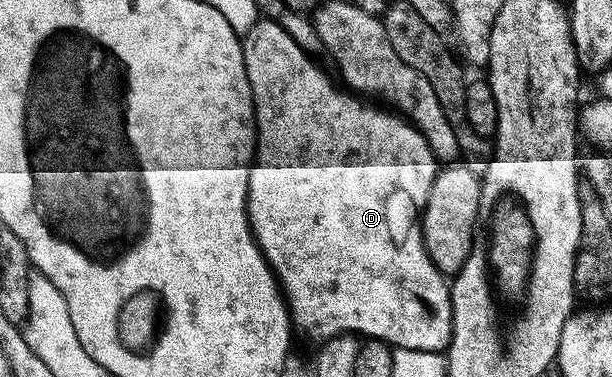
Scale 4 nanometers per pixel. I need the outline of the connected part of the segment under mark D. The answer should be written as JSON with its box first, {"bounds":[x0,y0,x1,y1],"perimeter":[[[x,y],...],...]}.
{"bounds":[242,19,454,353],"perimeter":[[[258,19],[252,26],[250,33],[242,40],[242,53],[244,54],[244,66],[246,67],[246,73],[248,74],[248,82],[250,83],[250,89],[252,90],[252,98],[254,99],[254,127],[256,129],[256,151],[254,154],[254,162],[250,165],[248,194],[246,195],[246,212],[250,216],[250,230],[254,233],[254,238],[258,241],[258,246],[261,248],[263,256],[265,256],[267,262],[270,263],[271,268],[274,269],[274,275],[277,276],[279,285],[285,295],[292,317],[293,327],[297,329],[297,331],[299,328],[300,331],[307,332],[312,339],[318,340],[317,342],[328,341],[342,333],[353,333],[362,338],[383,340],[384,343],[391,346],[424,346],[427,352],[445,353],[450,344],[450,336],[454,333],[454,298],[451,289],[448,287],[447,277],[432,262],[432,258],[426,249],[426,244],[422,240],[422,209],[426,207],[426,203],[430,197],[430,191],[434,185],[434,180],[437,178],[440,171],[439,161],[436,159],[434,151],[428,146],[424,134],[420,134],[420,130],[417,126],[397,111],[391,110],[389,107],[386,107],[387,109],[377,108],[376,105],[369,104],[369,102],[366,101],[369,99],[363,98],[361,95],[347,90],[341,83],[338,83],[339,85],[334,84],[333,78],[314,61],[317,59],[315,59],[311,53],[305,52],[296,42],[296,38],[292,38],[292,34],[288,34],[288,30],[284,30],[284,26],[278,24],[277,19]]]}

